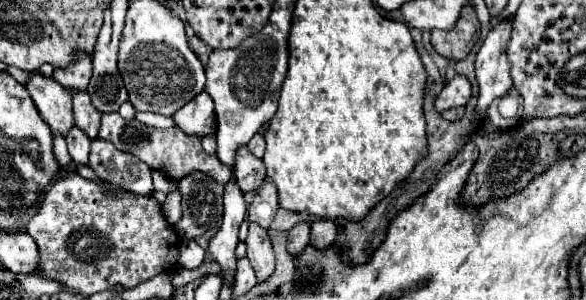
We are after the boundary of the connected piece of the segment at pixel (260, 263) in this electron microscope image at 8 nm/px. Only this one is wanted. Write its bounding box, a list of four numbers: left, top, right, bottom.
[245,223,275,283]

